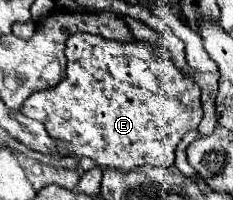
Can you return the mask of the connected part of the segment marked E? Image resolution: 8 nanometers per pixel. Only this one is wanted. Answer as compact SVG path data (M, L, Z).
M78 32L66 40L66 78L50 90L34 92L22 106L22 114L40 120L46 132L54 136L62 156L88 156L102 170L114 168L130 172L138 166L172 166L174 150L184 134L198 128L202 120L200 88L184 76L172 60L148 42L116 42L102 36Z

